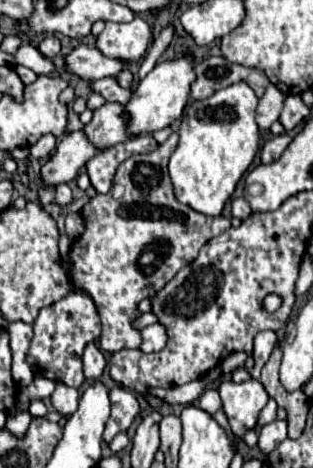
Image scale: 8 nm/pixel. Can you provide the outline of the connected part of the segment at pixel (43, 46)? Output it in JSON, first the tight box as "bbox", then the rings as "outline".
{"bbox":[39,37,61,59],"outline":[[[45,37],[41,43],[39,43],[39,51],[43,53],[43,57],[47,57],[47,59],[51,59],[51,57],[55,57],[59,51],[61,51],[61,41],[57,39],[57,37]]]}

